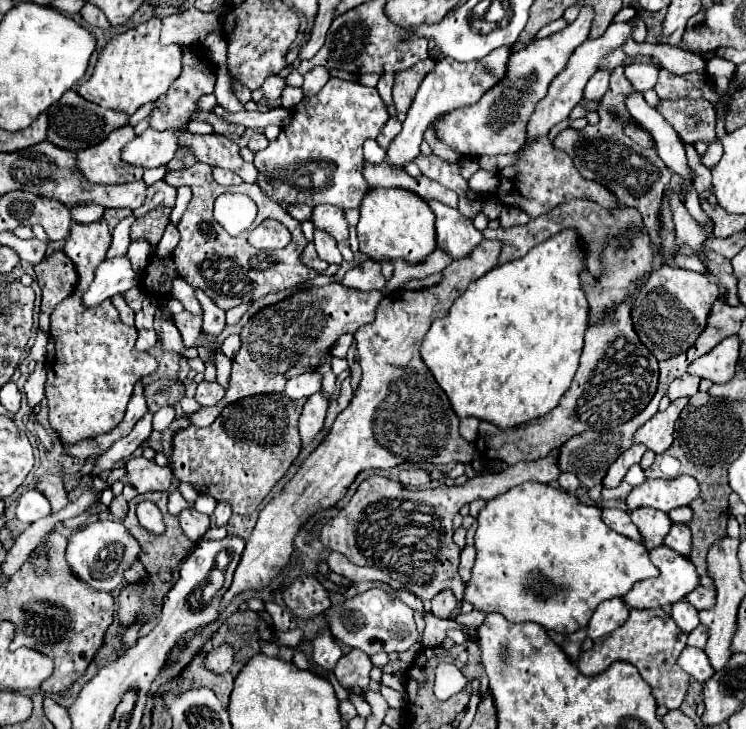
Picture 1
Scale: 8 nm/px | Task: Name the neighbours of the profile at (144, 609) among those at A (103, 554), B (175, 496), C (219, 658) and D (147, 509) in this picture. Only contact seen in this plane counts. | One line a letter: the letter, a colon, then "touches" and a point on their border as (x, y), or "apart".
A: touches (133, 536)
B: touches (167, 506)
C: apart
D: touches (158, 509)

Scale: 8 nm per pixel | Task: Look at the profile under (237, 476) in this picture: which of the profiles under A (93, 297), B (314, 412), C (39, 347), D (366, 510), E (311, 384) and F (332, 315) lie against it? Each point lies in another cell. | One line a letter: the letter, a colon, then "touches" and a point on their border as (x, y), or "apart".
A: apart
B: touches (297, 425)
C: apart
D: apart
E: touches (291, 397)
F: touches (231, 403)

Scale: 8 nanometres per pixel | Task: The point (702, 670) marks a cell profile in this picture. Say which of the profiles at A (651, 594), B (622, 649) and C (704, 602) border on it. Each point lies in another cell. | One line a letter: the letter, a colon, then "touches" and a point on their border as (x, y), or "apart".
A: apart
B: touches (680, 665)
C: apart

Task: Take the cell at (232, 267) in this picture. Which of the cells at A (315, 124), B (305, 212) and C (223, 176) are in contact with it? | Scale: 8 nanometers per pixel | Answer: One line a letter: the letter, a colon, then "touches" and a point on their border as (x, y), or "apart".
A: touches (266, 194)
B: touches (296, 218)
C: touches (219, 183)

